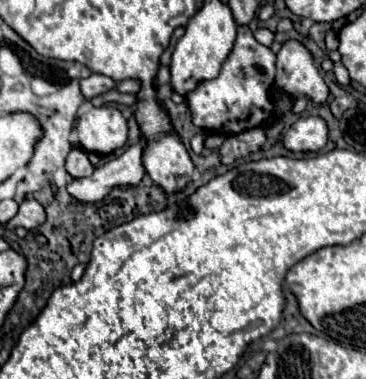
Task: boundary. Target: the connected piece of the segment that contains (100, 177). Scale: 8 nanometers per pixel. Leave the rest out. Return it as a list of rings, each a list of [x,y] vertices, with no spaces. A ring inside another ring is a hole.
[[[141,138],[135,146],[129,146],[121,156],[109,160],[105,166],[95,168],[89,178],[73,180],[67,190],[81,202],[99,202],[111,188],[117,186],[137,186],[145,174],[143,152],[147,140]]]

